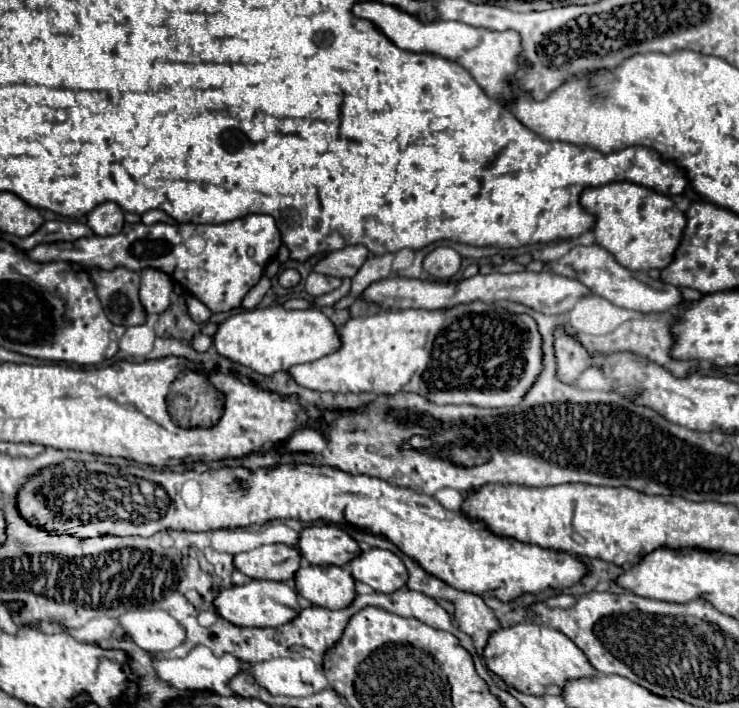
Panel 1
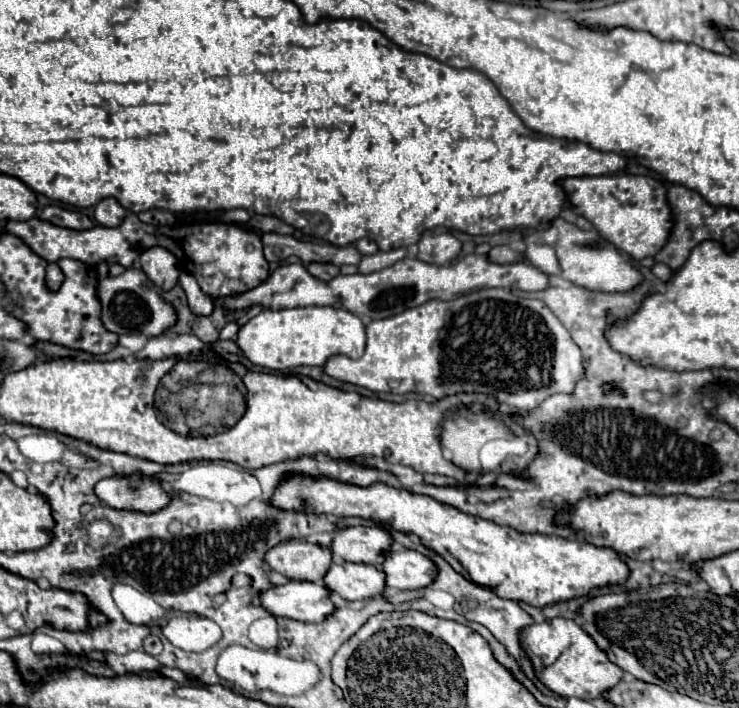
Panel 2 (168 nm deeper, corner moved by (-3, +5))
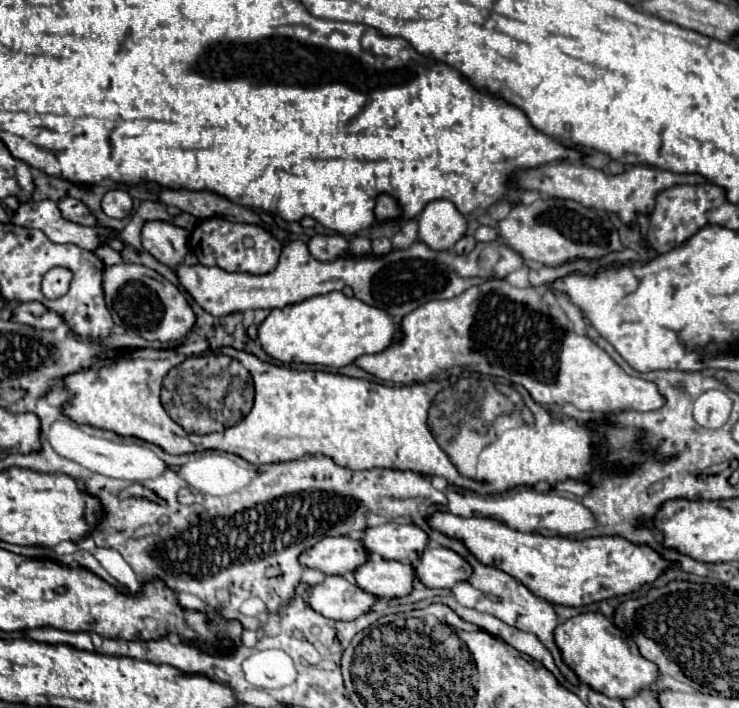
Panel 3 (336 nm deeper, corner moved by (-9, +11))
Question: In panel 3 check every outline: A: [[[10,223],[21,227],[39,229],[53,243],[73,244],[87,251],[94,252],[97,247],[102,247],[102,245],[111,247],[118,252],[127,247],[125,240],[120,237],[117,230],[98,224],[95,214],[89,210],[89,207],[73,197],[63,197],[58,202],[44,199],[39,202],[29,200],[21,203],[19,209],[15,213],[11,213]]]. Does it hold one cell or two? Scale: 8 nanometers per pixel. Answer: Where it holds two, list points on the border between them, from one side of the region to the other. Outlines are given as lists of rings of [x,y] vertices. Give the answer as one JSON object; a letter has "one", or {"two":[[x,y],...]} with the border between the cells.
{"A":{"two":[[58,202],[58,211],[65,218],[84,225],[98,224]]}}

